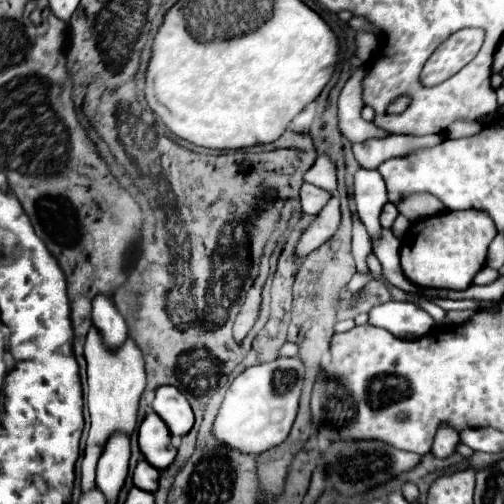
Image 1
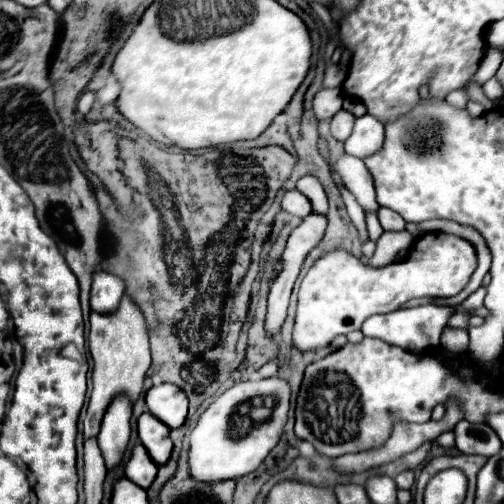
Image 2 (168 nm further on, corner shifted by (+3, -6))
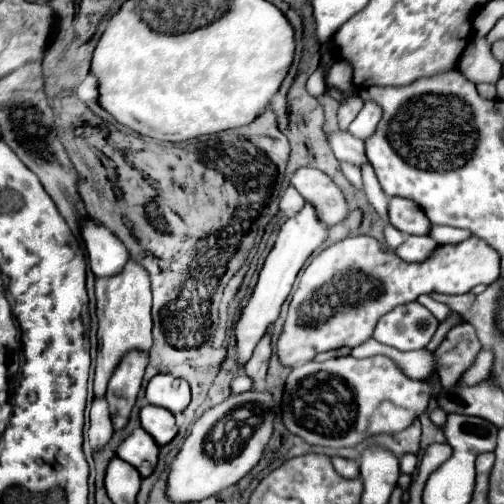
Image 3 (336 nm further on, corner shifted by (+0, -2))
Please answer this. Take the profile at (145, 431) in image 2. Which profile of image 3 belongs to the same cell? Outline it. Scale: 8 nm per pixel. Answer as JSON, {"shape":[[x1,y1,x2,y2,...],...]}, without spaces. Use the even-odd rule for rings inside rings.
{"shape":[[145,406,145,408,141,408,139,422,155,438,155,442,159,446,165,446,177,434,175,416,171,412,167,412,165,408,159,408,159,406]]}

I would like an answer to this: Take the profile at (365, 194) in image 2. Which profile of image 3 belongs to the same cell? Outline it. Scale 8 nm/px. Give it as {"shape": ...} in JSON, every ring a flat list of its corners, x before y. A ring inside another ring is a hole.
{"shape":[[335,130,329,134,329,144,337,156,337,160,347,160,351,164,363,166,367,162,365,142,357,136,351,136,349,130]]}

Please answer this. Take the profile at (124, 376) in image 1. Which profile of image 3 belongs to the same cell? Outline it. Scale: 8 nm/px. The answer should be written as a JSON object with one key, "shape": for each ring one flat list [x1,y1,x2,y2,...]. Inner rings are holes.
{"shape":[[127,260,119,276,109,276,107,280,95,278,95,296,97,296,97,318,99,318,99,350,97,350,97,368,95,368,95,396,103,396,107,382,129,350,149,352,151,348,151,280,147,270,135,262]]}

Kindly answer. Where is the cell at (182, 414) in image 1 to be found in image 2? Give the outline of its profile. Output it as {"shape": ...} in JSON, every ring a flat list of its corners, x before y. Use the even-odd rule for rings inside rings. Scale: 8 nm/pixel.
{"shape":[[160,384,148,390,146,406,160,422,168,424,170,430,176,430,184,424,188,412,186,394,174,384]]}

